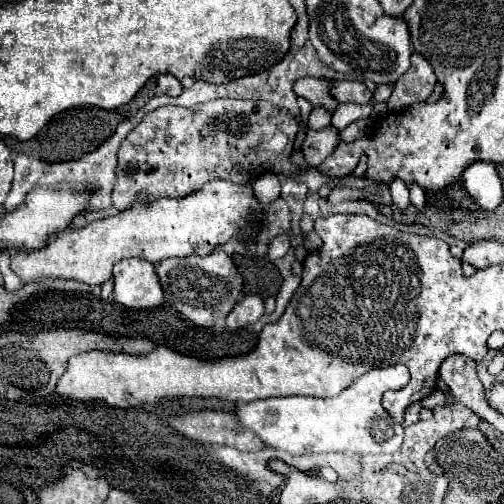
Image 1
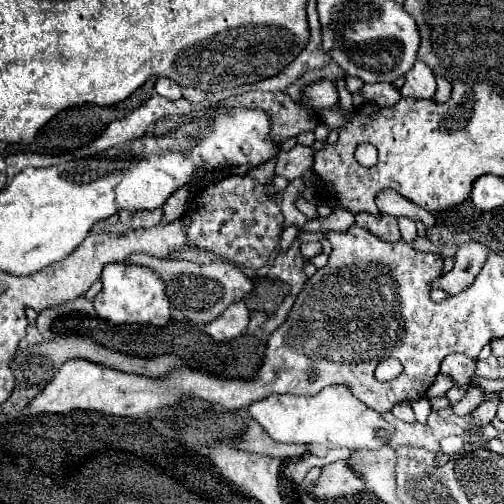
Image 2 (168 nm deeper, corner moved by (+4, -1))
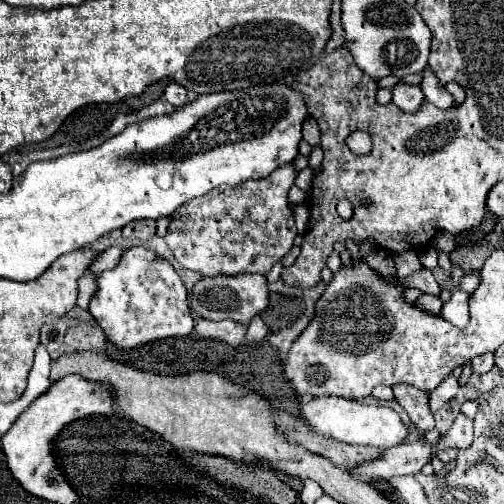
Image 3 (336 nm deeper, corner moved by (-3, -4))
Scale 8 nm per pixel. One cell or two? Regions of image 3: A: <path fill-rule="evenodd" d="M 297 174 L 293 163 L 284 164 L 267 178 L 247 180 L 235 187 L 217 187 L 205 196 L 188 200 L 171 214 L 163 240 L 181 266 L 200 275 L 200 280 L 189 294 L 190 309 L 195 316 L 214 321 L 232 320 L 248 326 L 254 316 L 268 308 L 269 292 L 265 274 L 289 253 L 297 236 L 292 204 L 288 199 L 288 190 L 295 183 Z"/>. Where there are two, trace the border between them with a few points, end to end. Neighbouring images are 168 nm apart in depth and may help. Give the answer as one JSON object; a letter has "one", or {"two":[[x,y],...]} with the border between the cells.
{"A":{"two":[[264,275],[246,272],[235,275],[200,277]]}}

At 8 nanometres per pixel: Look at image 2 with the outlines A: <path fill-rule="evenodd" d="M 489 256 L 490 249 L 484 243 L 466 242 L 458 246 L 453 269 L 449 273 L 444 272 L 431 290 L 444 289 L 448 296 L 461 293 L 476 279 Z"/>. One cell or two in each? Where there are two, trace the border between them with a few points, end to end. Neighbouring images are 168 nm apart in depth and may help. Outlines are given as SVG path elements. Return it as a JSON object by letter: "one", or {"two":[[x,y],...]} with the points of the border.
{"A":"one"}

